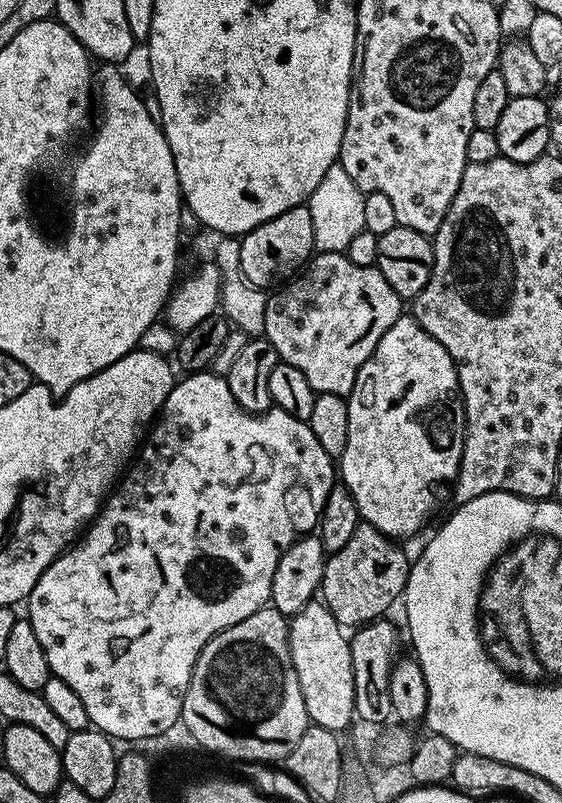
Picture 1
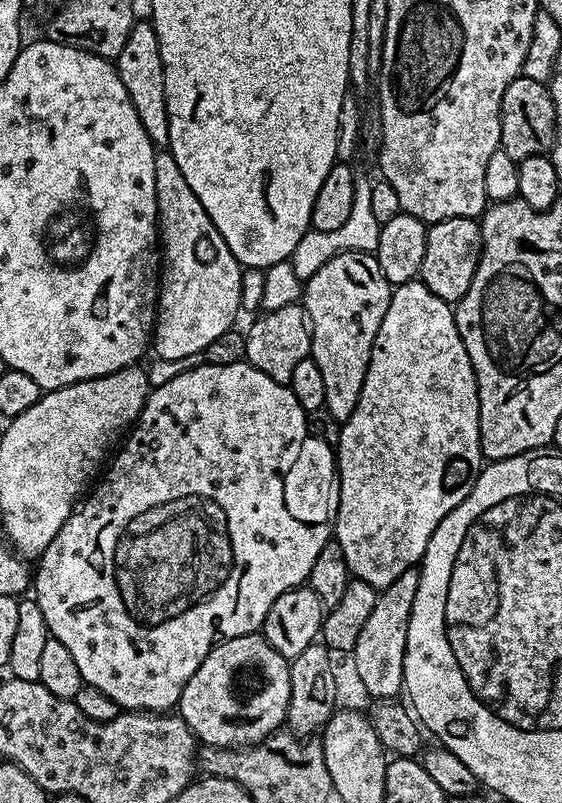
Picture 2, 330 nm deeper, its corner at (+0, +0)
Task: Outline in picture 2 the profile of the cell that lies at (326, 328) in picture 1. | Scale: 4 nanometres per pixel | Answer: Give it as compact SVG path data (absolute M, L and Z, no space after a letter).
M339 252L303 285L302 303L312 330L310 359L318 362L318 370L322 370L322 382L326 385L324 407L336 420L348 420L350 414L354 414L354 406L358 406L362 386L366 382L374 338L378 334L378 326L382 326L382 318L386 318L392 289L393 285L389 284L386 274L382 274L382 266L378 266L371 252Z

